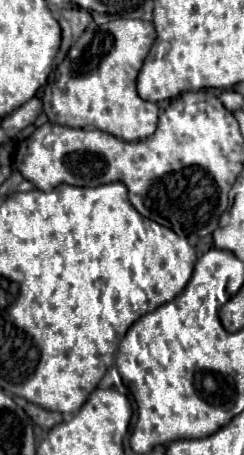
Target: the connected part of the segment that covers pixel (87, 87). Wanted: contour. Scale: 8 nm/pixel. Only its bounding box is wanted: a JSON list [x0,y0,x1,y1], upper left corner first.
[44,18,158,142]

